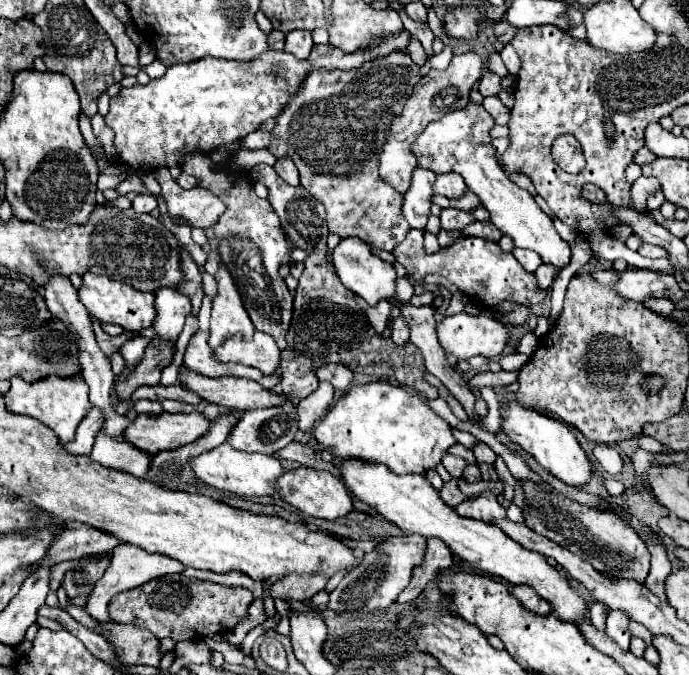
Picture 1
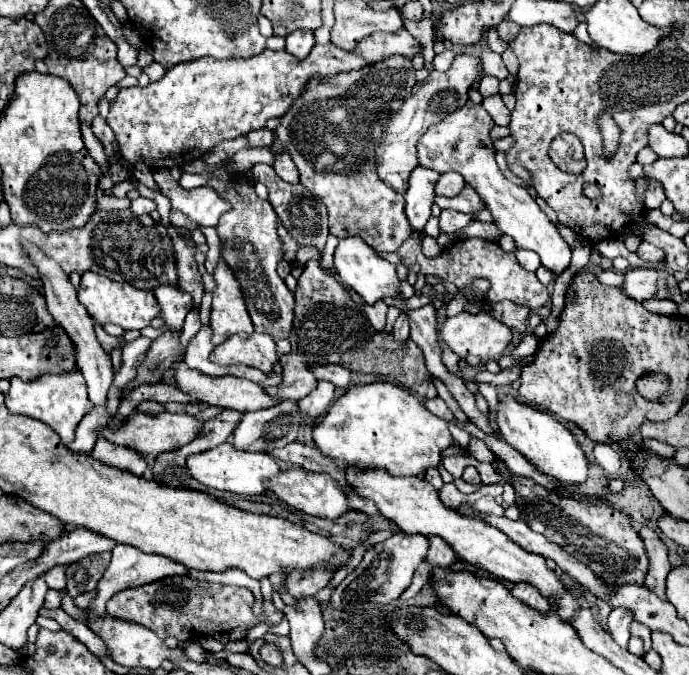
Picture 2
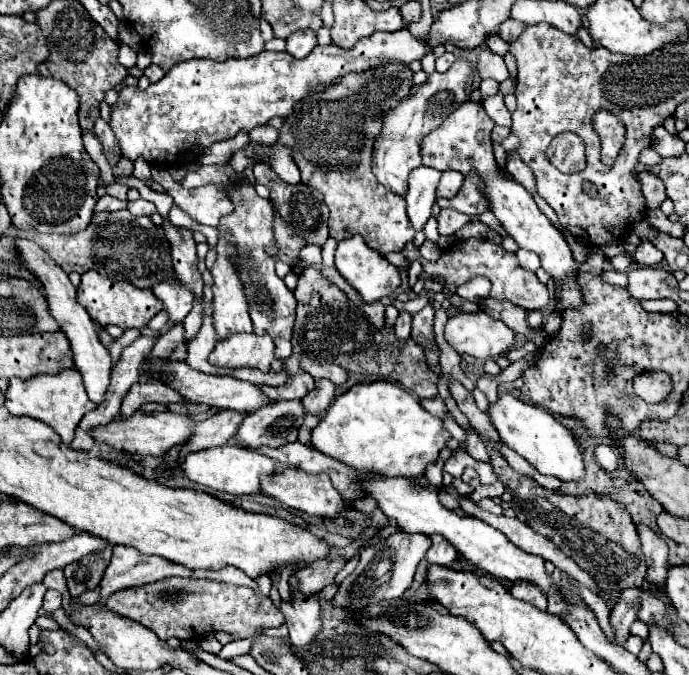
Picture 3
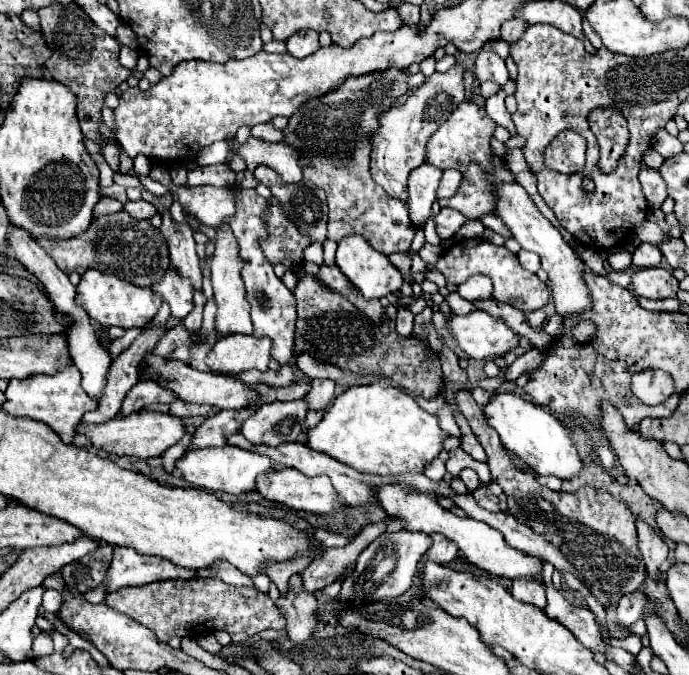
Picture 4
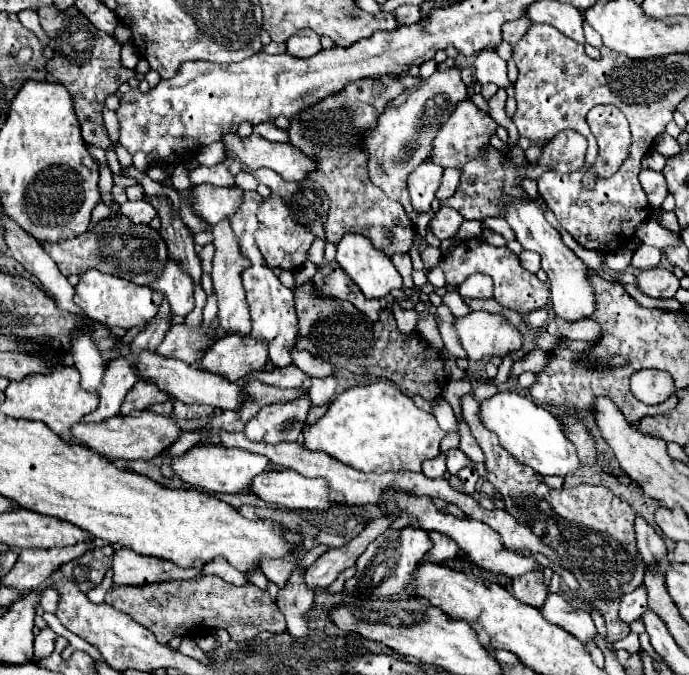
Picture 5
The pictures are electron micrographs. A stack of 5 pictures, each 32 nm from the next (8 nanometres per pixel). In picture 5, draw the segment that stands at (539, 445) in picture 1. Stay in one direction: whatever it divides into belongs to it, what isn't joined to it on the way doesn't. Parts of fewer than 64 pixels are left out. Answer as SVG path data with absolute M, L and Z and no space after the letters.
M498 392L490 400L480 404L480 418L492 432L498 434L500 444L508 450L518 462L534 468L534 472L548 476L570 476L580 468L576 448L564 434L562 424L542 406L536 406L532 400L516 392Z

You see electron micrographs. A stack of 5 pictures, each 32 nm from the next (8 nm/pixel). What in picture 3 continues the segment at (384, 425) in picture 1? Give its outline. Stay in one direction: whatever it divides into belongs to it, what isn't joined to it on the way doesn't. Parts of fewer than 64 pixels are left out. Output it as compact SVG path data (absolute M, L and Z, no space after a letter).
M372 382L372 384L356 384L342 396L334 400L328 408L324 420L312 430L312 444L322 452L328 454L358 472L380 472L386 476L422 476L426 466L438 460L442 448L450 440L450 432L444 428L444 422L420 406L420 400L406 392L404 388L390 384L390 382Z

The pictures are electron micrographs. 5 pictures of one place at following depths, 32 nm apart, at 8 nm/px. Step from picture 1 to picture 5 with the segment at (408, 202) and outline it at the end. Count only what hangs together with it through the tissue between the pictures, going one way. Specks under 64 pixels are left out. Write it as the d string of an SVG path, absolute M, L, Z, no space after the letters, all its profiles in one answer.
M424 160L424 164L420 164L408 176L408 192L416 214L424 214L430 210L440 178L442 178L442 168L438 164L432 164L430 160Z

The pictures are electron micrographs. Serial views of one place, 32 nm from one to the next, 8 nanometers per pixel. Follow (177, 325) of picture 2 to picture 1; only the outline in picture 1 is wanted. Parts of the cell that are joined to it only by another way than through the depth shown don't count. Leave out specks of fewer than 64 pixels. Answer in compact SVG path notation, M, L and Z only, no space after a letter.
M160 288L160 292L156 292L156 320L152 324L156 338L174 344L188 314L188 296L180 296L180 292L172 288Z

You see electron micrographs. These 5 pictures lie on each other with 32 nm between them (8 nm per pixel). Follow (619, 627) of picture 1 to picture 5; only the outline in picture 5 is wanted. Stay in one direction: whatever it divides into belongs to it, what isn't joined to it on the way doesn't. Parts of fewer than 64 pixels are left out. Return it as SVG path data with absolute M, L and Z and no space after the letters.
M636 588L634 592L630 592L628 596L622 598L620 602L620 620L626 624L632 624L634 620L638 620L644 612L648 610L646 606L646 592L644 588Z

